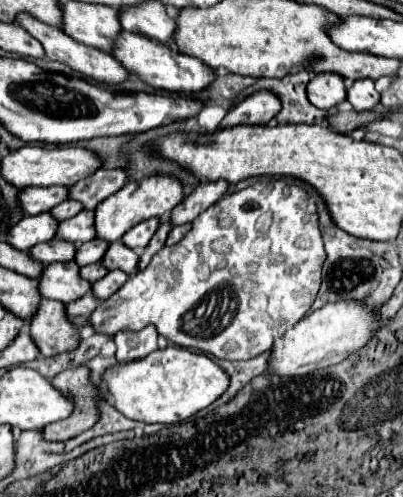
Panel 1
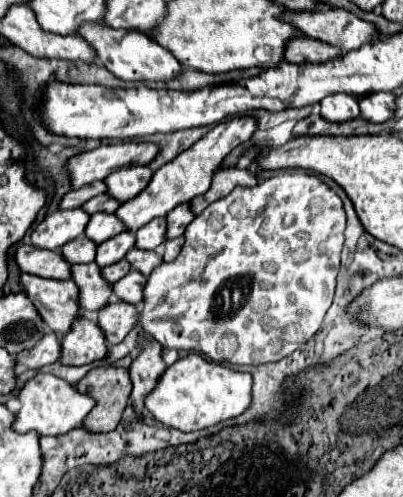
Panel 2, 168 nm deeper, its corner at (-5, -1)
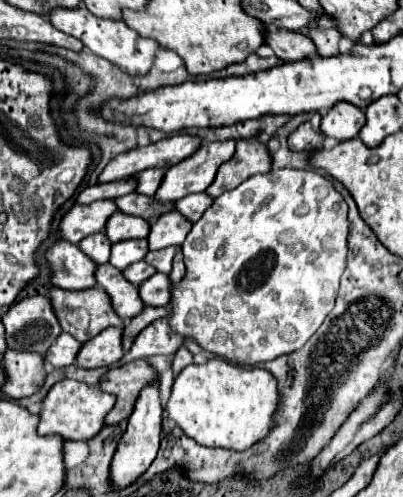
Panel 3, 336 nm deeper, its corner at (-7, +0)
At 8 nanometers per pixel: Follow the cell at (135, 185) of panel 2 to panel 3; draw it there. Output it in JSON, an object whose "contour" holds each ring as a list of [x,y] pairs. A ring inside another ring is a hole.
{"contour":[[[146,169],[146,171],[138,173],[136,175],[138,177],[136,191],[152,197],[158,191],[158,187],[160,187],[160,183],[164,179],[164,173],[166,173],[166,169]]]}

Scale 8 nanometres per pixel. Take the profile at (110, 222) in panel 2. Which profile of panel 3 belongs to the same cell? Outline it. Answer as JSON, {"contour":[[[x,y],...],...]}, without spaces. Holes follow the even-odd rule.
{"contour":[[[116,211],[106,223],[106,235],[110,237],[112,243],[126,239],[146,239],[148,231],[150,231],[150,223],[134,215],[124,215],[120,211]]]}

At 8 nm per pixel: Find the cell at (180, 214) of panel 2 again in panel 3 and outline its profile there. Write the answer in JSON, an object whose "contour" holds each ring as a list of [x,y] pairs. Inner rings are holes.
{"contour":[[[194,193],[194,195],[186,195],[184,199],[176,201],[176,209],[186,217],[190,219],[192,223],[196,223],[204,211],[212,205],[212,197],[208,193]]]}

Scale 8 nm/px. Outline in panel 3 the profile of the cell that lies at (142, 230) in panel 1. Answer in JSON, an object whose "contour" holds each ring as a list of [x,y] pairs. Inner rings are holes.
{"contour":[[[170,211],[152,223],[150,237],[148,237],[150,249],[182,245],[190,229],[192,229],[192,223],[184,215],[180,215],[178,211]]]}

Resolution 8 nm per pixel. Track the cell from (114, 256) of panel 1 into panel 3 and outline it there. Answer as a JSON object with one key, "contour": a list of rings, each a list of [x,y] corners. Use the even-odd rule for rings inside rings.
{"contour":[[[166,247],[166,249],[160,249],[160,251],[148,251],[146,255],[146,263],[150,263],[152,267],[156,267],[160,273],[170,273],[172,271],[172,259],[176,255],[178,247]]]}

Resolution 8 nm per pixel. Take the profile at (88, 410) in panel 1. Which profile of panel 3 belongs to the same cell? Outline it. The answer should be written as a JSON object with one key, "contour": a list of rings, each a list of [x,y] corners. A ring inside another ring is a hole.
{"contour":[[[132,361],[122,367],[110,369],[102,379],[100,379],[100,389],[106,393],[116,395],[116,405],[114,409],[106,415],[108,425],[116,425],[122,419],[128,419],[134,411],[134,403],[142,391],[142,387],[156,383],[160,377],[152,369],[148,361]]]}

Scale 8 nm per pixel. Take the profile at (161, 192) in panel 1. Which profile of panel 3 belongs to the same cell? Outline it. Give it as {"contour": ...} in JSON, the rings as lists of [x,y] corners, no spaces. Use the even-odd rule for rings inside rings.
{"contour":[[[214,141],[204,143],[200,151],[194,151],[188,159],[170,167],[164,175],[164,181],[154,195],[160,203],[178,201],[190,193],[202,193],[214,181],[218,167],[234,155],[236,141]]]}

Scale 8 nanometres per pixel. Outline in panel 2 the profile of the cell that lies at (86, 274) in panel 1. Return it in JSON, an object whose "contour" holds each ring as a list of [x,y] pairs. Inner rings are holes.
{"contour":[[[120,260],[120,262],[114,262],[114,264],[102,268],[102,276],[104,276],[104,280],[106,280],[108,284],[118,282],[118,280],[124,278],[128,272],[130,272],[130,264],[128,264],[126,260]]]}

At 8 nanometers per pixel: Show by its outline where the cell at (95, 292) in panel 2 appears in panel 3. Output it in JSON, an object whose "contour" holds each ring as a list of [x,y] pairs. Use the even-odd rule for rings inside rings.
{"contour":[[[110,263],[98,267],[96,281],[112,297],[112,305],[124,321],[130,321],[146,307],[144,301],[140,299],[138,287],[128,283],[124,279],[124,275],[120,271],[116,271],[116,267],[112,267]]]}

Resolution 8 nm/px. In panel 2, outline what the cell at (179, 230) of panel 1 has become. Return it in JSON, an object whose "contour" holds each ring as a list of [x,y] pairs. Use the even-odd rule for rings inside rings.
{"contour":[[[180,236],[180,238],[174,238],[174,240],[168,240],[168,242],[166,242],[166,248],[164,248],[164,260],[166,260],[166,262],[174,260],[174,258],[178,256],[182,244],[184,244],[184,238],[182,238],[182,236]]]}

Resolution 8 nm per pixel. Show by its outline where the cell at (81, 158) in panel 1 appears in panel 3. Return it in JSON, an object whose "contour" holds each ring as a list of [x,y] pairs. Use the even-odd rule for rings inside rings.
{"contour":[[[172,135],[158,143],[150,143],[146,147],[136,147],[132,151],[120,153],[106,165],[106,169],[100,175],[100,183],[132,177],[150,167],[168,169],[180,163],[182,159],[190,157],[200,145],[202,139],[196,135]]]}

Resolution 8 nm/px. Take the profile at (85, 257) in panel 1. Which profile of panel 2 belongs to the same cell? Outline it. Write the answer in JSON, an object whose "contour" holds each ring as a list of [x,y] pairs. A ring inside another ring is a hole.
{"contour":[[[122,232],[118,236],[112,236],[110,240],[98,244],[96,248],[96,260],[102,266],[108,266],[108,264],[114,264],[118,260],[122,260],[126,256],[126,252],[134,246],[134,234],[132,232]]]}

